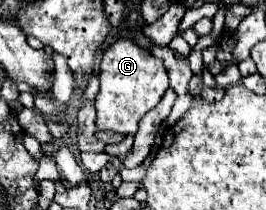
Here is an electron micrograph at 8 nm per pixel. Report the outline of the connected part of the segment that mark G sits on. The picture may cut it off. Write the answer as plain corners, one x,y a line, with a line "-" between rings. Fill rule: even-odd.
133,39
115,41
101,59
99,69
101,89
95,99
97,109
97,129
115,131
121,135
133,135
137,131
139,119
159,103
169,87
169,71
165,63
153,57
149,51
139,47

